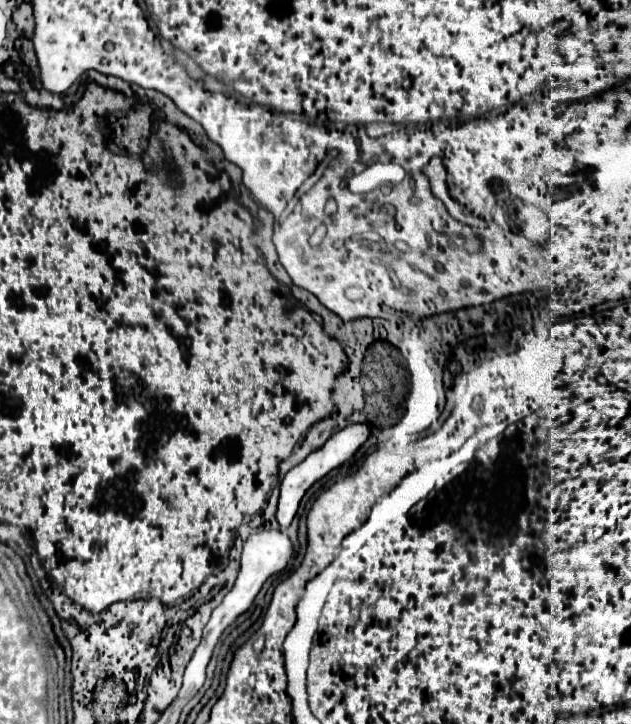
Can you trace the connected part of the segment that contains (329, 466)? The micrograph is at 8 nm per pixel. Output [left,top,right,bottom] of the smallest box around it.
[275,424,369,528]

